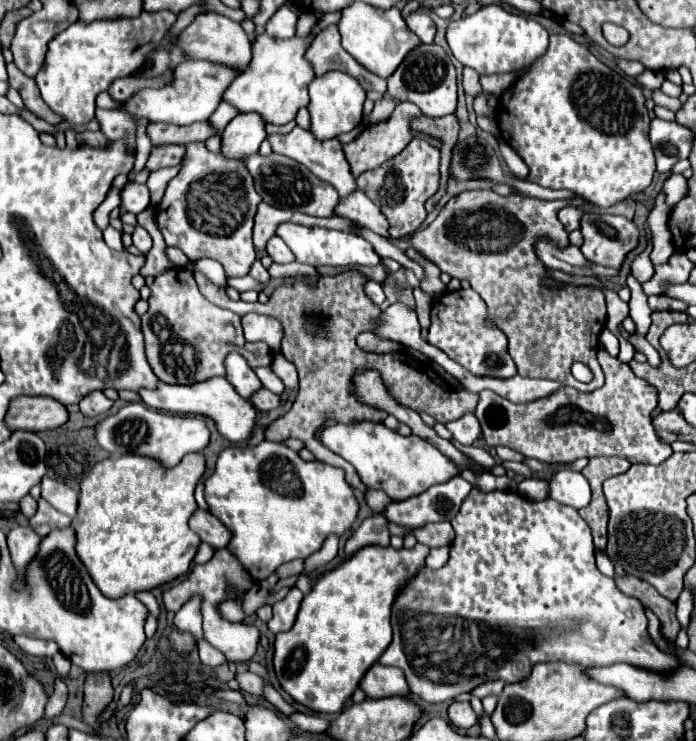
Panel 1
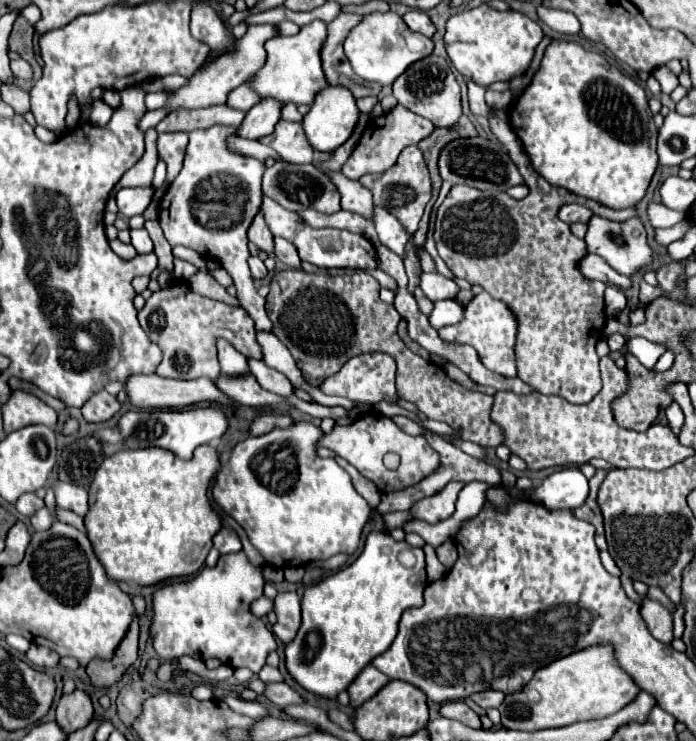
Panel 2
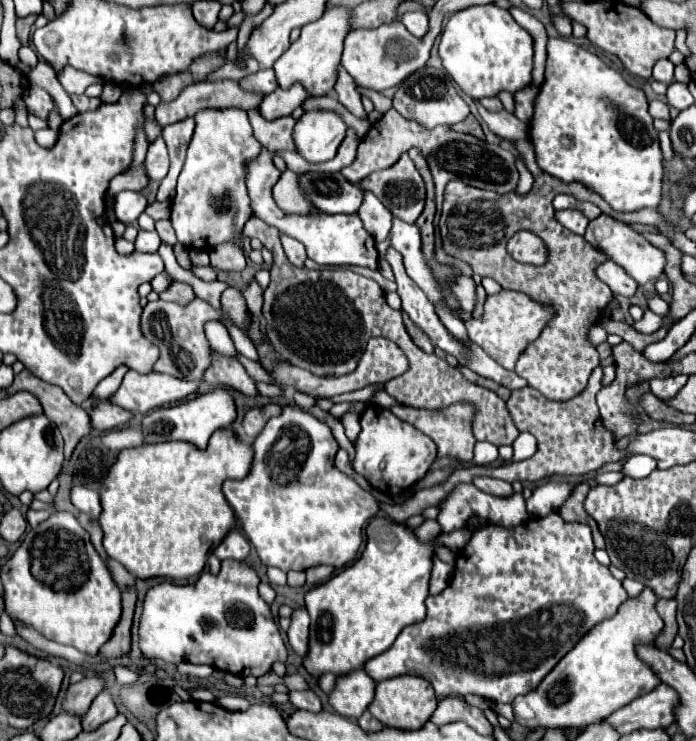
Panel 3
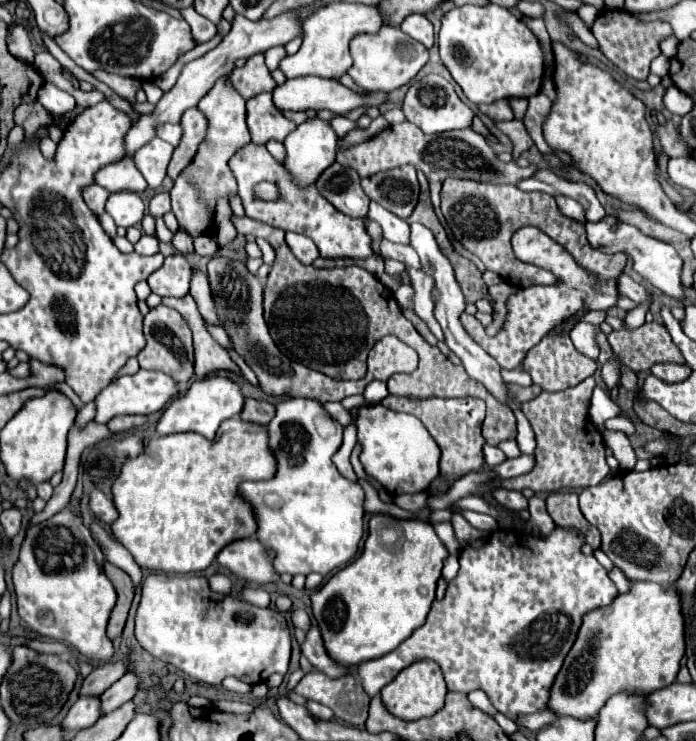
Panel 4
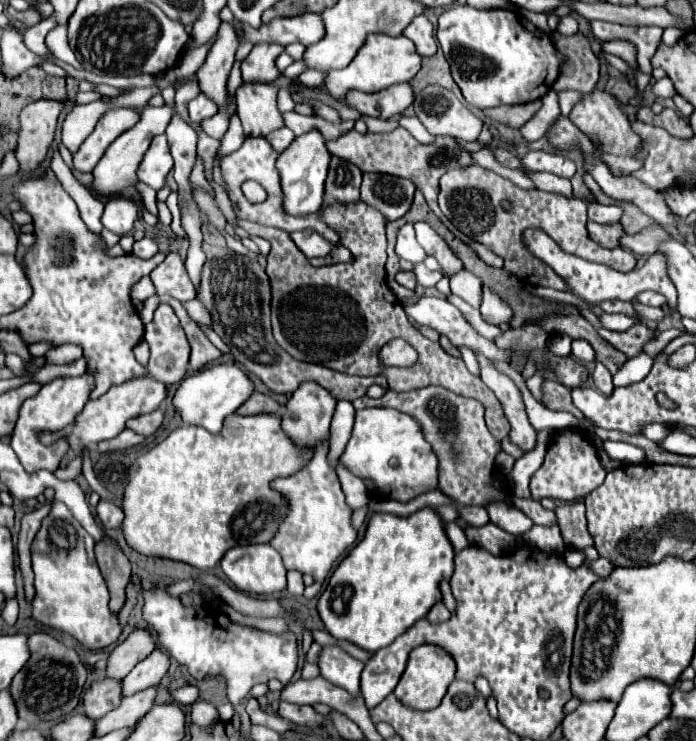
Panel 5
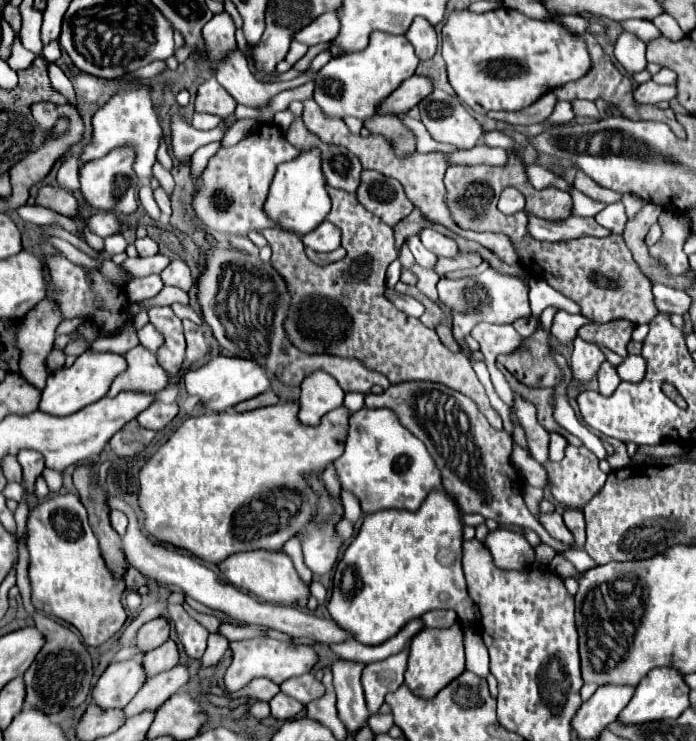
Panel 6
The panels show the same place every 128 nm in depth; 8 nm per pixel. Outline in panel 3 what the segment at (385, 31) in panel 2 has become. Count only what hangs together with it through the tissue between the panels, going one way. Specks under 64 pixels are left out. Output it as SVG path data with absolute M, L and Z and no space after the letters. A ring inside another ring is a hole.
M432 12L432 26L430 32L422 38L412 36L404 24L398 20L396 24L382 24L378 30L352 30L344 40L344 52L342 52L342 66L348 70L348 74L364 88L382 92L386 88L398 86L406 76L422 68L430 58L430 48L434 44L436 34L440 32L442 20L436 18L438 14Z

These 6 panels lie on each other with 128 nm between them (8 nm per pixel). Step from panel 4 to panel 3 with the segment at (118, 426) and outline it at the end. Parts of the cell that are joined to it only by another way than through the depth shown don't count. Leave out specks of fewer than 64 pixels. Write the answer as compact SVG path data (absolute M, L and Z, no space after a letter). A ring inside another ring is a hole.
M102 402L96 408L90 410L90 420L92 426L98 430L112 430L132 418L132 412L112 404L112 402Z

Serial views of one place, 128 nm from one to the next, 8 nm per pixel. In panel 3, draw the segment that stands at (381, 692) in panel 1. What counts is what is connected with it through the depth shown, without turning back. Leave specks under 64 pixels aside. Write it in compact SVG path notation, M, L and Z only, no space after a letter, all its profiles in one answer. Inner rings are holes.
M364 668L354 670L348 676L340 676L336 680L336 688L330 694L330 704L338 714L358 720L372 702L374 688L376 682L366 674Z

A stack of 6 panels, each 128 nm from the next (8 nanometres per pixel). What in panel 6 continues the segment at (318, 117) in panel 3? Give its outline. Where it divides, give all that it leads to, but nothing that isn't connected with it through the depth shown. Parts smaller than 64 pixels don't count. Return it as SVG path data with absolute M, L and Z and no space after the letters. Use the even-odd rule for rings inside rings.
M318 148L300 150L300 154L294 160L288 160L278 166L276 176L270 184L270 194L264 204L266 214L276 220L284 230L296 234L306 234L314 230L330 212L330 198L326 192L326 180L322 172L322 158Z

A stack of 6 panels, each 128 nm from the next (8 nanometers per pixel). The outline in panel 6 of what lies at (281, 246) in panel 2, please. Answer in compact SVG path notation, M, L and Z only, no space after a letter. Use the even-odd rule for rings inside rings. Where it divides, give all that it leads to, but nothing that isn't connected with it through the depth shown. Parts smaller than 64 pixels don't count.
M324 220L318 228L300 236L300 240L304 246L308 246L316 252L332 252L340 246L340 232L336 226L332 226L330 222Z

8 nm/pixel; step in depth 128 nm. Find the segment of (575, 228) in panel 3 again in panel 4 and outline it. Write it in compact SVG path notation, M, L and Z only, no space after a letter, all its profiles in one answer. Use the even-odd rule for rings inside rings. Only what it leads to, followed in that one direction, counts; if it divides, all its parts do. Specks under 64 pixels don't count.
M556 196L556 202L558 202L558 208L564 216L572 218L574 222L578 224L586 224L586 216L584 216L584 208L572 200L572 198L566 198L566 196Z

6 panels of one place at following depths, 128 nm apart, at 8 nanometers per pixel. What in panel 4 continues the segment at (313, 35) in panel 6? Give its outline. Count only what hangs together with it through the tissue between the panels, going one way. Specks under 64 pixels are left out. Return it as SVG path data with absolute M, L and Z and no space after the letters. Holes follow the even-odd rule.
M284 12L272 20L266 20L266 18L260 18L256 22L244 18L244 16L236 16L232 20L232 30L224 36L224 40L208 50L204 56L188 62L180 76L178 76L178 82L174 84L172 90L168 90L162 100L156 104L156 110L154 114L144 114L140 116L138 124L134 124L126 136L126 154L134 154L138 148L142 148L144 144L148 144L156 134L154 134L154 126L160 124L160 122L172 122L172 124L178 124L180 122L180 116L184 114L184 110L196 106L200 102L200 98L212 88L212 84L216 84L216 80L220 76L228 76L232 70L234 70L234 62L238 58L250 58L258 52L264 52L272 46L284 46L286 42L290 42L294 36L302 36L302 26L296 22L294 18L294 12Z

